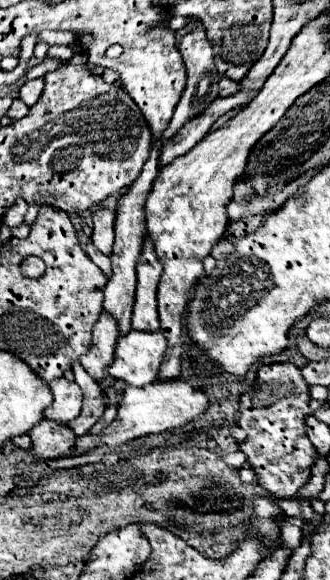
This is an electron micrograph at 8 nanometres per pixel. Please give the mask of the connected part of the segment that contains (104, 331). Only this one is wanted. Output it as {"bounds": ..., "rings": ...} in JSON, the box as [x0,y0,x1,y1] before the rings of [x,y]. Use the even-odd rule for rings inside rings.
{"bounds":[81,312,119,380],"rings":[[[101,312],[99,320],[93,326],[93,342],[91,342],[91,348],[81,358],[83,368],[87,370],[87,374],[93,380],[101,380],[101,378],[107,376],[105,368],[113,360],[113,352],[115,352],[117,338],[119,338],[117,322],[107,312]]]}

